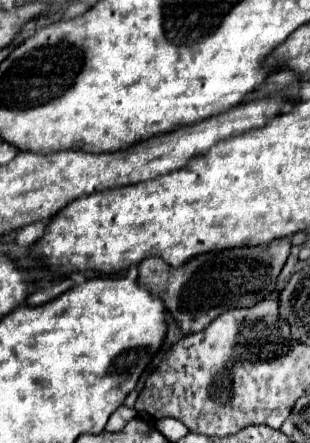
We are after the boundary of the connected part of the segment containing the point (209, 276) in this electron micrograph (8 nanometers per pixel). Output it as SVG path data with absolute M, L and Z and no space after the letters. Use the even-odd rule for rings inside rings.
M280 238L262 246L242 246L222 252L208 252L192 258L174 270L160 258L146 258L138 264L138 280L144 288L158 296L184 336L204 330L216 316L232 308L254 306L274 292L276 278L290 254L290 240Z

